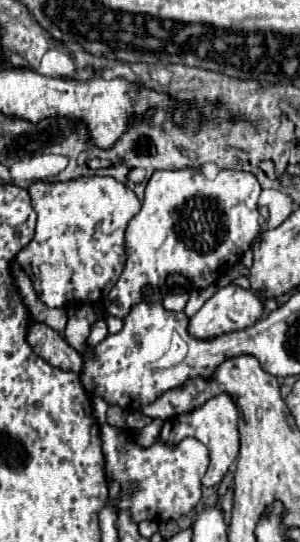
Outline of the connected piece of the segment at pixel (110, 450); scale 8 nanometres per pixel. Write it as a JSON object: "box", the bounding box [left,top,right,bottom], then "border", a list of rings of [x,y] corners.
{"box":[101,424,209,522],"border":[[[109,424],[101,426],[101,440],[107,472],[121,484],[121,498],[115,502],[115,508],[131,510],[135,522],[177,520],[201,500],[201,478],[209,464],[209,452],[199,440],[185,438],[175,448],[161,442],[155,442],[151,448],[141,448],[129,430],[117,430]]]}

